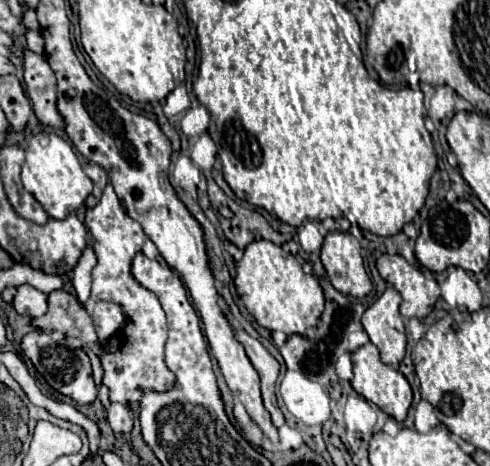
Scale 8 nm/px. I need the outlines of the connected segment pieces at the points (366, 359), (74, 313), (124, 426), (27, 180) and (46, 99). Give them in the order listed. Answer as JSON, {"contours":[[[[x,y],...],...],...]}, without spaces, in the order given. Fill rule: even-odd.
{"contours":[[[[372,342],[360,346],[358,350],[352,352],[352,364],[354,364],[354,378],[352,378],[352,388],[364,396],[366,400],[374,402],[382,412],[386,412],[388,416],[396,418],[398,422],[402,422],[408,414],[408,408],[412,404],[412,388],[408,384],[408,380],[404,378],[404,374],[399,371],[399,365],[396,368],[386,366],[380,360],[380,354],[376,350],[376,346]]],[[[54,290],[48,294],[48,312],[42,318],[34,318],[30,322],[32,328],[38,330],[60,330],[66,336],[76,336],[84,342],[98,342],[96,330],[92,324],[92,316],[86,312],[82,302],[66,290]]],[[[114,402],[110,406],[108,422],[116,434],[128,434],[134,426],[134,420],[132,420],[132,414],[128,412],[128,408],[124,404],[118,404],[118,402]]],[[[40,132],[32,136],[26,148],[26,166],[28,170],[22,170],[24,190],[28,190],[42,204],[50,218],[66,218],[70,212],[78,210],[92,192],[92,180],[84,174],[72,146],[54,132]]],[[[24,52],[24,82],[36,118],[44,126],[64,130],[64,118],[56,110],[56,76],[44,54]]]]}

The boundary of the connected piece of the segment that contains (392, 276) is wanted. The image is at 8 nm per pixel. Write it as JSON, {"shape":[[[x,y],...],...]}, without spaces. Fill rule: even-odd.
{"shape":[[[382,254],[376,260],[376,268],[380,276],[400,292],[400,314],[404,318],[424,318],[432,312],[436,300],[440,298],[440,286],[434,278],[426,278],[400,254]]]}

